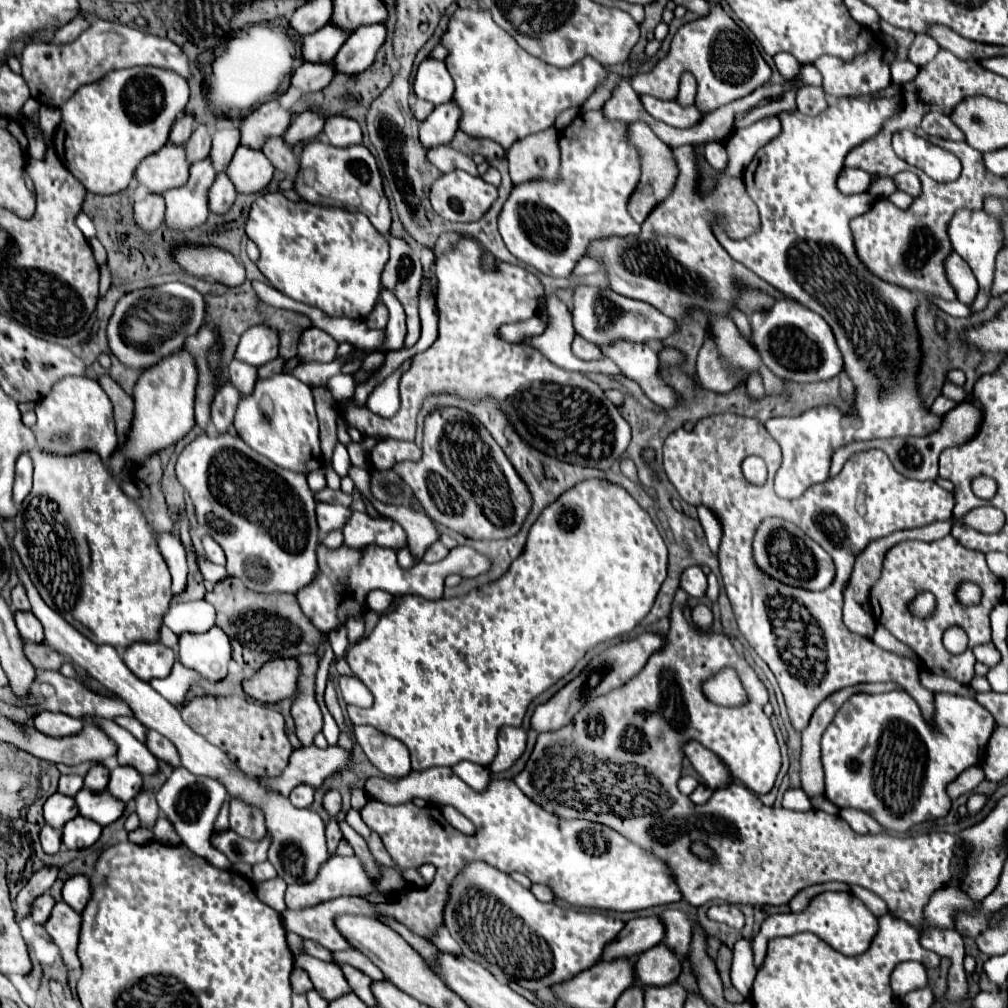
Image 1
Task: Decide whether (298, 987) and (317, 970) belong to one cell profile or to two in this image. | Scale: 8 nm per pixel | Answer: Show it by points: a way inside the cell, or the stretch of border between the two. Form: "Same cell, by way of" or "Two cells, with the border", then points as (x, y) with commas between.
Two cells, with the border (294, 968), (301, 968), (302, 970), (305, 970), (305, 973), (307, 973), (309, 979), (313, 982), (314, 990)

